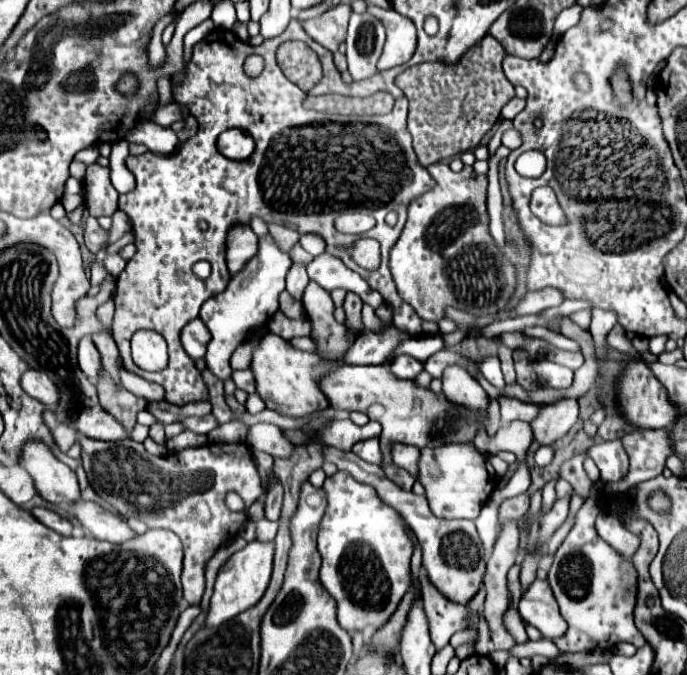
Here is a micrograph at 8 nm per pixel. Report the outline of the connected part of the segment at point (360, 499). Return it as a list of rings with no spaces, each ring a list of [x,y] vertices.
[[[346,472],[328,476],[322,484],[326,492],[328,508],[318,528],[318,552],[322,556],[320,582],[338,604],[338,622],[344,630],[364,630],[366,626],[382,628],[394,614],[398,602],[410,588],[410,558],[414,552],[414,540],[406,530],[400,514],[386,506],[372,486],[366,486]]]

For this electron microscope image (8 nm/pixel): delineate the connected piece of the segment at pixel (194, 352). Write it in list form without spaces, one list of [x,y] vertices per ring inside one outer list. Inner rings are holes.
[[[196,318],[188,326],[184,326],[182,344],[184,344],[184,350],[188,352],[188,356],[192,356],[194,360],[204,358],[208,342],[210,342],[210,330],[204,326],[204,322],[200,318]]]

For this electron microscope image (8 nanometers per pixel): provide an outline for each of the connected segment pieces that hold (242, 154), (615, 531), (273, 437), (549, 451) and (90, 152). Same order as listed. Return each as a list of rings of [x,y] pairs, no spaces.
[[[226,130],[218,136],[218,150],[230,160],[242,160],[252,154],[254,140],[242,130]]]
[[[598,518],[596,522],[596,530],[598,534],[614,548],[618,550],[622,556],[626,558],[632,558],[632,554],[638,550],[640,546],[640,540],[636,534],[632,534],[618,518]]]
[[[254,424],[246,434],[246,444],[252,452],[262,450],[278,458],[286,458],[292,452],[292,444],[280,434],[280,428],[274,424]]]
[[[540,446],[534,454],[534,460],[536,460],[538,466],[548,466],[552,462],[552,458],[554,458],[554,448],[552,446]]]
[[[91,146],[84,150],[78,152],[74,159],[77,159],[80,162],[85,163],[86,165],[90,165],[98,159],[100,156],[98,146]]]

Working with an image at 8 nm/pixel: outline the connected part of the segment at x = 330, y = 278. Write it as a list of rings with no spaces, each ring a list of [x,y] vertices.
[[[322,252],[310,262],[310,280],[318,282],[324,290],[334,290],[334,288],[352,290],[374,310],[384,304],[382,296],[376,290],[370,288],[356,272],[346,268],[340,262],[340,258],[328,252]]]

